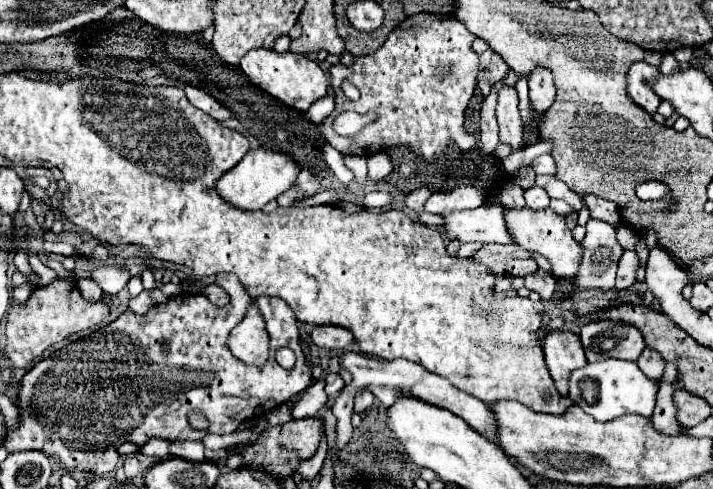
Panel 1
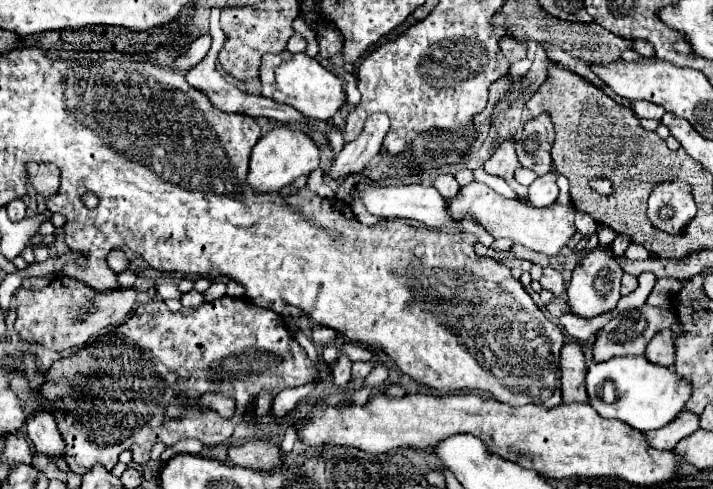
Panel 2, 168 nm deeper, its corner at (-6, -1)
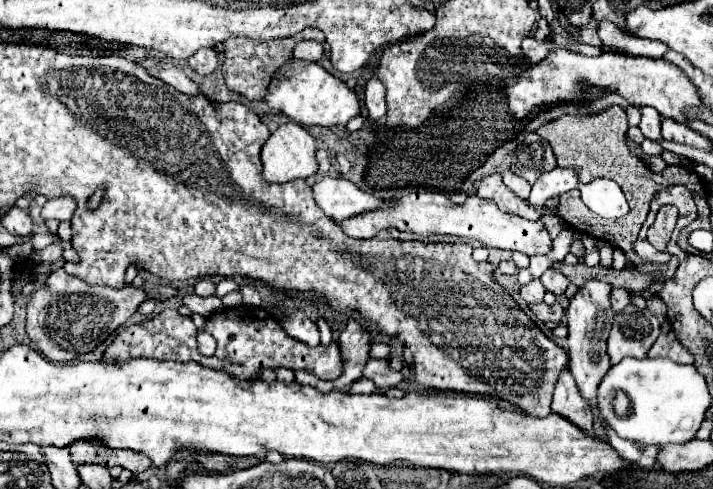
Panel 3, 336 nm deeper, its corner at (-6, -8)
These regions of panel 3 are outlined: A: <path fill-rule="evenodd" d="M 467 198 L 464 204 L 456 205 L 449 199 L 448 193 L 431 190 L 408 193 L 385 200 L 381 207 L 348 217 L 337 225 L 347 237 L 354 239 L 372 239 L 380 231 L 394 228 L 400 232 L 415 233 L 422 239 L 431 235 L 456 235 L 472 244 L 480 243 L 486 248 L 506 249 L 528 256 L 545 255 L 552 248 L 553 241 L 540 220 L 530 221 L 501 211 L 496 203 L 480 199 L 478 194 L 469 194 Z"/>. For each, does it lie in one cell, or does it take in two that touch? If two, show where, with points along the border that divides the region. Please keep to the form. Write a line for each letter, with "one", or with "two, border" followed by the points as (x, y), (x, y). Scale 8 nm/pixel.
A: one

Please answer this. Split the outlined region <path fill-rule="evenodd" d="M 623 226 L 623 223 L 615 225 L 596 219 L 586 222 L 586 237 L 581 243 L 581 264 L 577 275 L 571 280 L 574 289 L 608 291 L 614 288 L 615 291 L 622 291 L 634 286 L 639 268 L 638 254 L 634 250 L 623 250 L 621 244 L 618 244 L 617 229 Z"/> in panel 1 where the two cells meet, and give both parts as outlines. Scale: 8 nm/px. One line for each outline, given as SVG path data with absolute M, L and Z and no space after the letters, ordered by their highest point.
M596 219L586 222L586 237L581 243L581 264L571 280L574 289L608 291L614 288L623 252L621 244L618 244L617 229L623 226L623 223L615 225Z
M623 250L617 267L615 291L622 291L634 286L637 282L637 270L639 268L638 254L634 250Z

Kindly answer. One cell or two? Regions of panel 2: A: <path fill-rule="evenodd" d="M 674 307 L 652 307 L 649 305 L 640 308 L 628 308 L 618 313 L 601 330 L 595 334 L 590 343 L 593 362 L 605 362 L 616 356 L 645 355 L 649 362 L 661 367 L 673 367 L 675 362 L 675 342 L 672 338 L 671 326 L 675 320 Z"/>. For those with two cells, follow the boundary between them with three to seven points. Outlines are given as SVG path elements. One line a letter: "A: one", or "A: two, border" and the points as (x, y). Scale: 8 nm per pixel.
A: two, border (669, 328), (664, 327), (647, 344), (644, 350), (645, 354)

